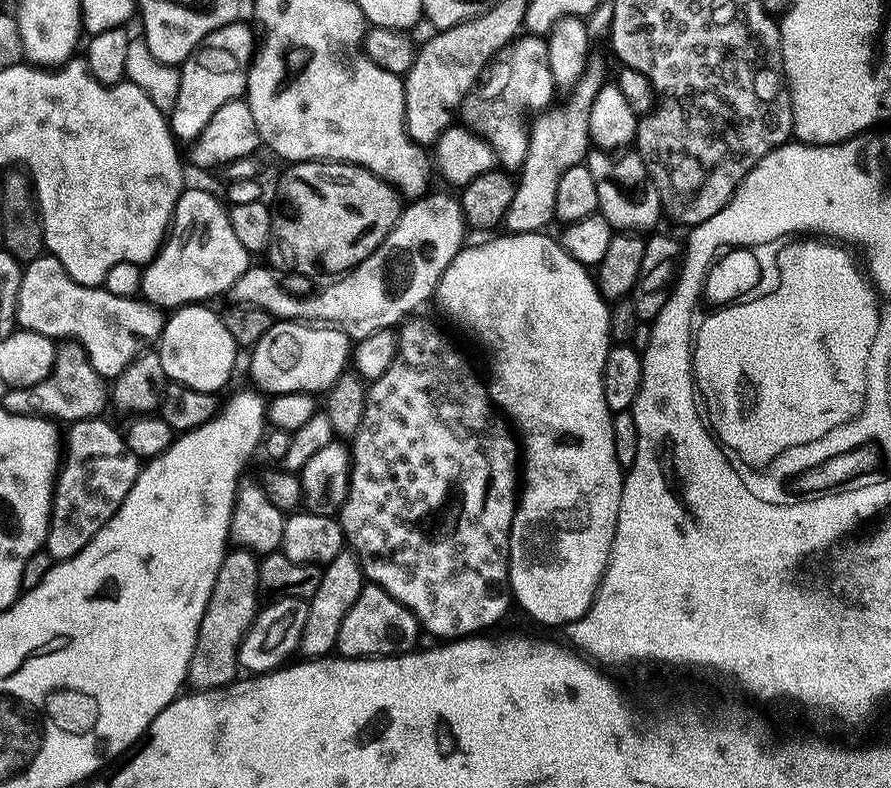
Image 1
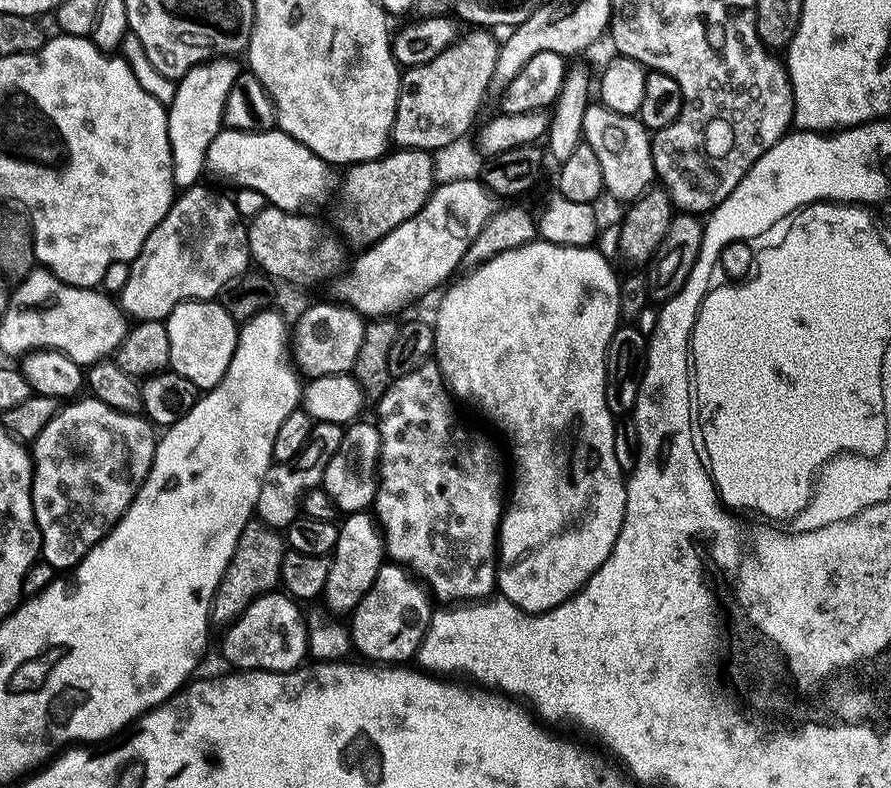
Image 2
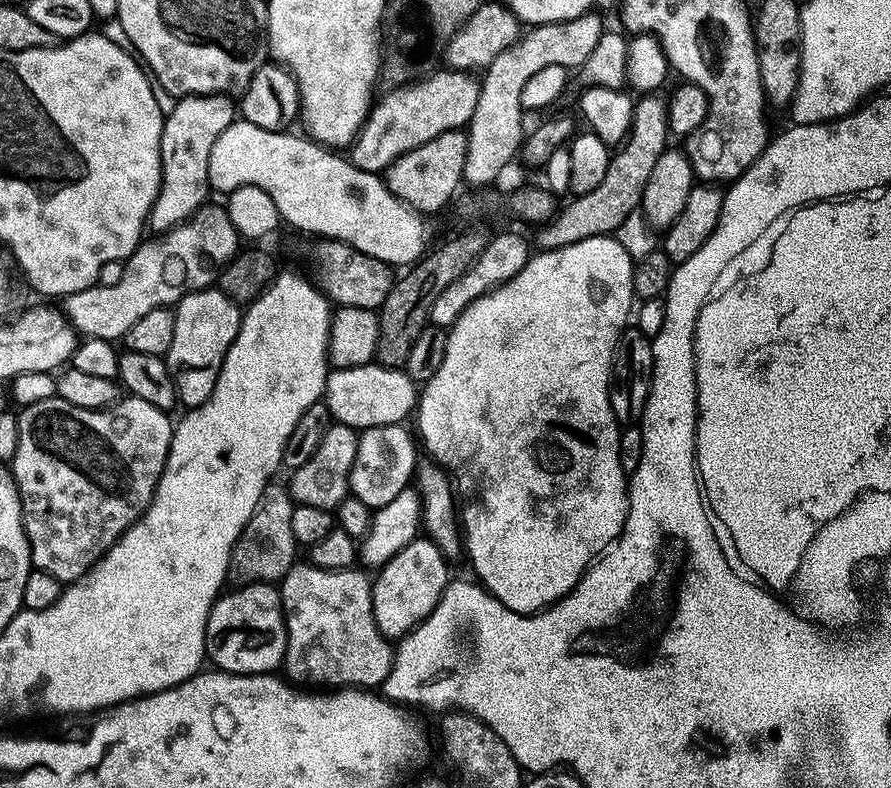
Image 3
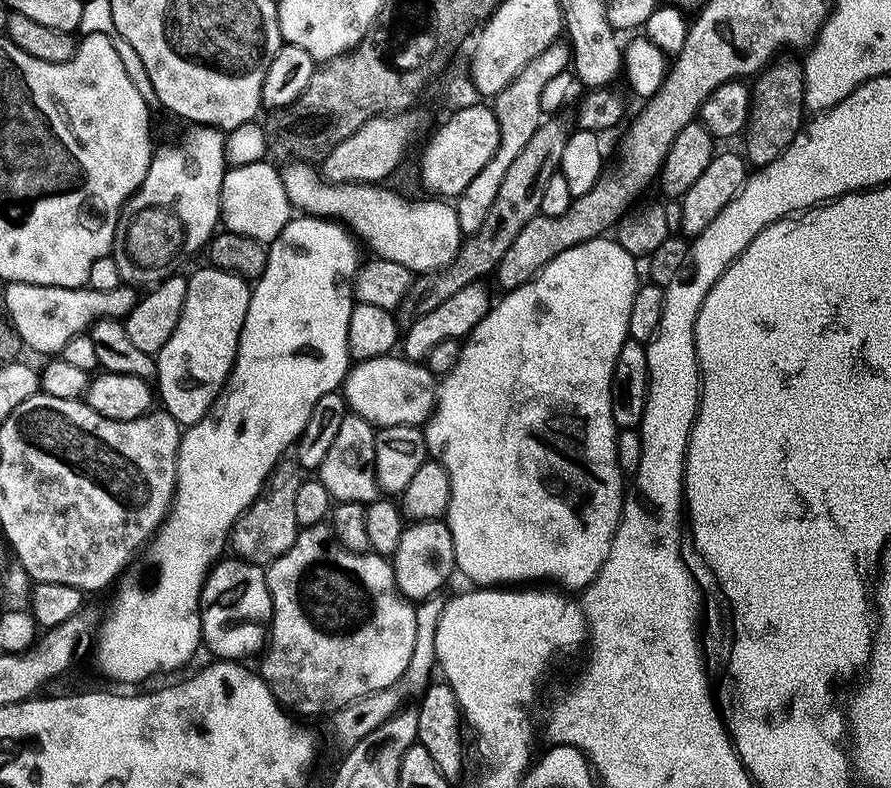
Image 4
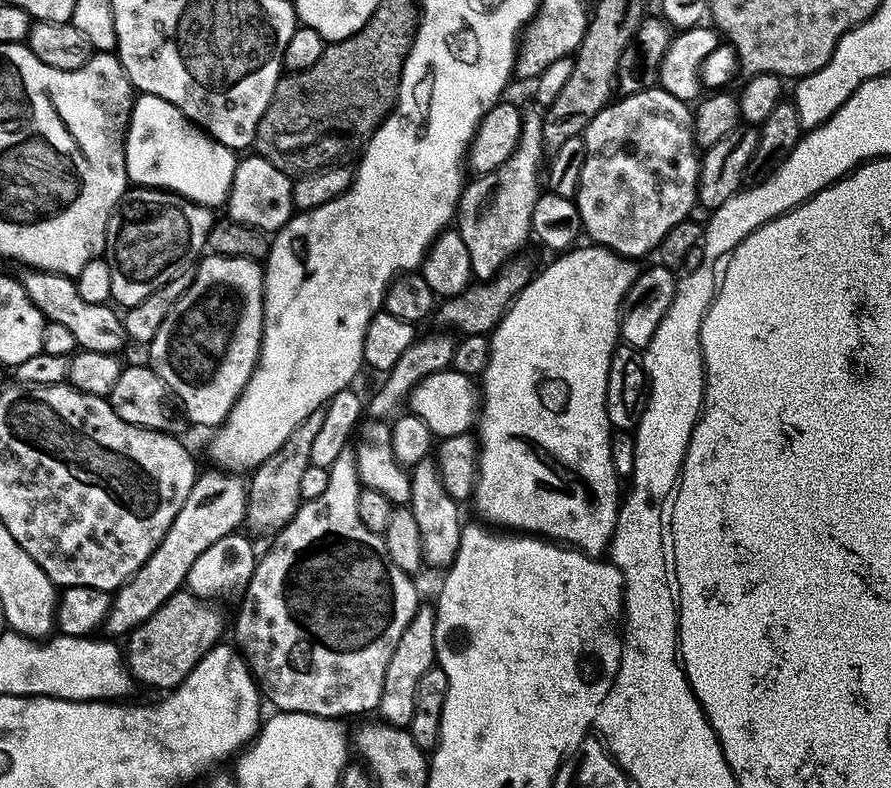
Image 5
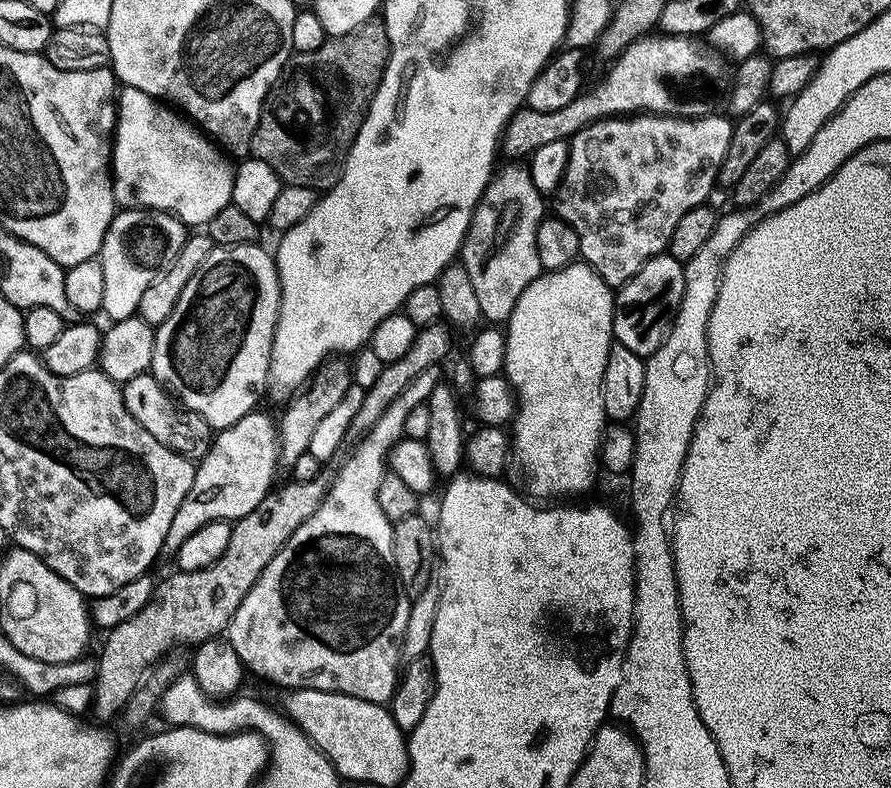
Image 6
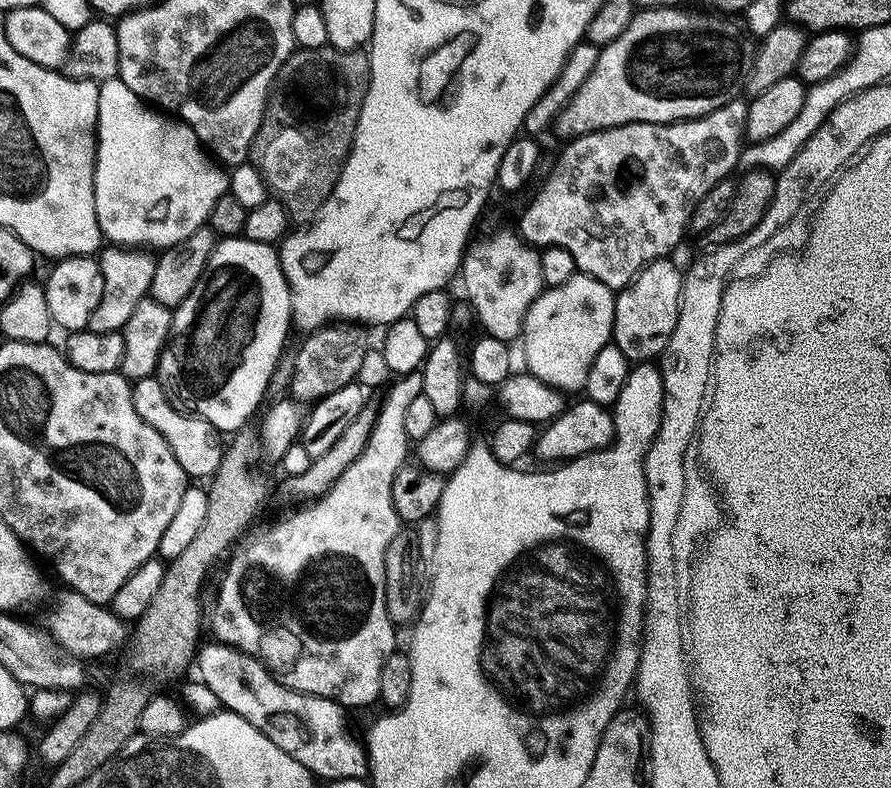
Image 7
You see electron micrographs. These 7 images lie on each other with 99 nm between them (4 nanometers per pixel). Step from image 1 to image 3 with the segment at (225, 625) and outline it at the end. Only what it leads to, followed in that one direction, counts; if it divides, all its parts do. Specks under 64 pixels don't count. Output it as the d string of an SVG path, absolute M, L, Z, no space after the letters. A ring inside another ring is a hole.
M280 492L277 496L269 495L261 504L232 548L232 568L241 581L275 581L296 561L296 557L301 555L302 547L293 527L294 512L297 507L298 500L288 492Z

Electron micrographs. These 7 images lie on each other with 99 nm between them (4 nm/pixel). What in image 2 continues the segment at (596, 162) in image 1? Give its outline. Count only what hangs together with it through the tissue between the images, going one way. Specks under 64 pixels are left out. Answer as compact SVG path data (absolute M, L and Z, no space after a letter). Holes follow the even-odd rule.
M599 102L589 103L584 119L583 143L594 150L594 158L598 158L598 166L602 166L604 192L621 200L624 206L635 204L657 183L653 139L653 133L639 118L623 116Z

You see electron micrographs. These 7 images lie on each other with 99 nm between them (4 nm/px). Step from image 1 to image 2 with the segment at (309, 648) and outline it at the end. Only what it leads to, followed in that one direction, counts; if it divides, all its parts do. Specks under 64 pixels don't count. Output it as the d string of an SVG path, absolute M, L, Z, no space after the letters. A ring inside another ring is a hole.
M351 513L345 520L347 520L344 524L341 523L341 526L339 527L339 538L337 542L337 546L335 551L332 553L331 557L331 570L330 570L330 577L327 578L327 586L326 590L324 591L324 595L322 597L323 603L326 602L327 608L331 611L329 612L331 615L334 615L338 618L344 618L348 615L351 615L352 613L355 613L368 599L368 594L370 590L373 589L373 586L375 584L379 583L380 578L380 572L383 567L385 567L386 564L386 549L384 547L384 540L383 535L381 532L381 529L379 528L379 525L377 524L377 521L375 520L375 517L371 513Z

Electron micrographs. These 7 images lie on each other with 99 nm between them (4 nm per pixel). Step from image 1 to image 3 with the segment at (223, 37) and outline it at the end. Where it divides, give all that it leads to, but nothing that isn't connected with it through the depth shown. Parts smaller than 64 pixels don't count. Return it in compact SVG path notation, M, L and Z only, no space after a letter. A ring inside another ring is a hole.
M227 95L185 96L166 116L162 134L162 186L152 208L151 231L168 234L189 223L210 195L210 156L214 144L238 120L238 108Z

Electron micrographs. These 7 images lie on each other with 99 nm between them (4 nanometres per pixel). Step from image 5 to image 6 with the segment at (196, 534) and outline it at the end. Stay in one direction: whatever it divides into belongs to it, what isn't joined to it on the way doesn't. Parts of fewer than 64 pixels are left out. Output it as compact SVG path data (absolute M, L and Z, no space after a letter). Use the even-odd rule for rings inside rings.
M263 410L251 412L242 418L242 422L223 429L213 439L212 449L206 458L199 461L194 486L190 486L190 494L186 494L182 510L178 510L174 517L174 526L170 526L164 552L179 554L182 546L186 546L198 530L211 524L235 522L246 518L246 514L254 514L254 510L258 510L258 506L262 506L264 499L273 491L276 468L280 467L278 424Z

